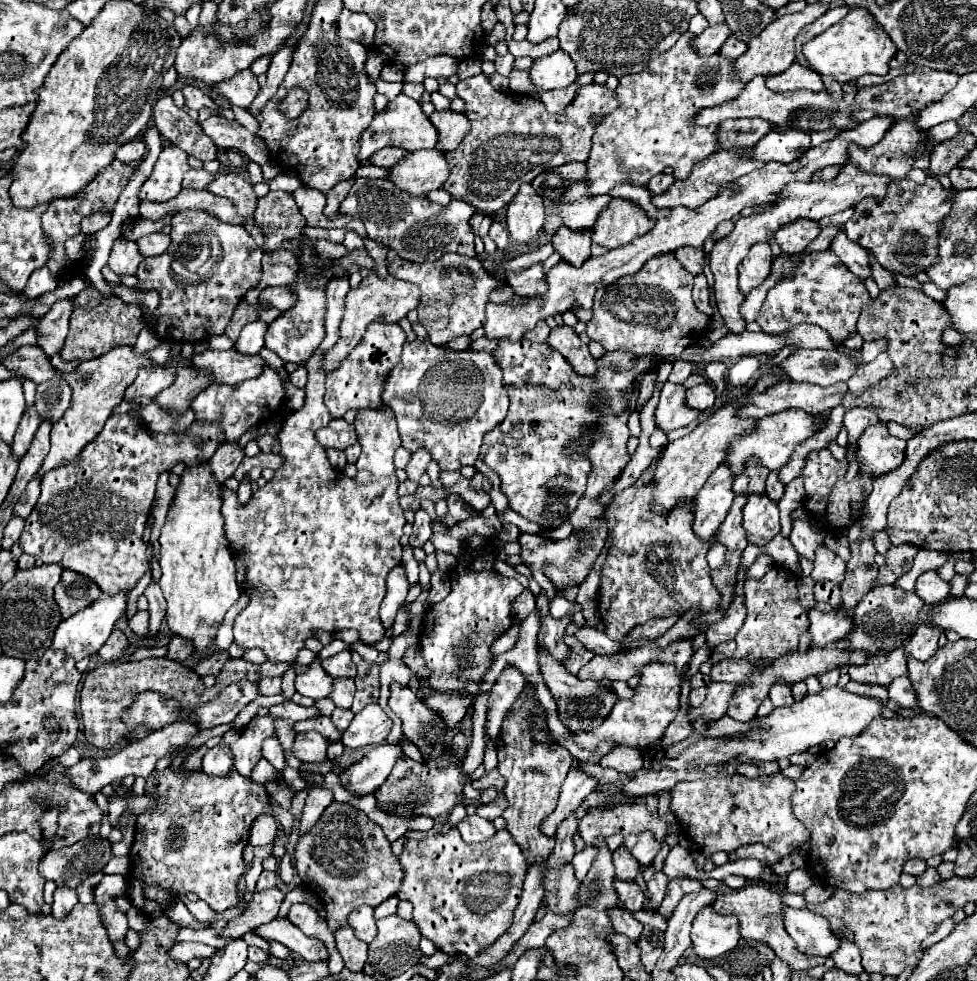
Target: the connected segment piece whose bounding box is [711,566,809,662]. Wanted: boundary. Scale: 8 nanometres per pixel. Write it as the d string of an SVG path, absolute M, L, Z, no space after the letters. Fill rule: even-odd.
M773 566L761 580L749 578L745 582L747 620L733 640L713 648L711 660L719 662L725 658L735 658L735 660L757 662L759 658L777 658L781 654L795 652L799 636L809 628L807 612L797 602L799 602L797 578L793 574L789 578L789 574L781 566Z

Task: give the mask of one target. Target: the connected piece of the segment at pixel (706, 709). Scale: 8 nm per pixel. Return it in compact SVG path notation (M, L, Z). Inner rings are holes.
M711 684L707 688L707 698L703 700L703 704L697 708L689 708L689 722L693 724L697 718L705 718L707 722L719 720L725 714L735 688L739 688L739 684Z

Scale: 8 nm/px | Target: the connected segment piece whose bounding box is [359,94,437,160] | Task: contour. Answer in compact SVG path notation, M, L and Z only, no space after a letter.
M399 94L395 100L391 100L375 116L375 120L369 126L369 130L363 132L359 160L367 160L377 150L387 148L387 146L397 146L397 148L403 148L407 152L413 152L413 150L423 150L423 148L435 148L435 144L437 144L437 130L433 128L431 120L423 114L419 102L415 102L413 98L409 98L405 94Z

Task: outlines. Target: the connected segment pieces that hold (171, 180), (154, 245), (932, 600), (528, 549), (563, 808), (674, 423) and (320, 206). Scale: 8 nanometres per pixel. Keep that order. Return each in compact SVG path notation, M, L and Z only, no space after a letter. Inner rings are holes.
M165 146L159 154L151 178L139 190L139 200L167 202L175 198L181 190L181 180L187 170L187 154L177 146Z
M147 234L143 238L137 240L137 248L141 252L141 256L159 256L167 246L169 246L171 238L165 234Z
M927 570L919 576L915 592L925 604L939 604L951 596L951 586L949 582L941 580L941 576L935 570Z
M521 534L519 544L521 544L521 558L527 564L533 564L535 568L541 568L545 560L563 568L563 564L577 552L575 536L569 536L565 540L549 540L537 534Z
M571 768L571 772L567 774L565 782L561 784L561 794L559 794L559 802L557 802L557 808L551 816L547 816L547 820L543 820L543 832L547 836L553 836L559 822L563 818L567 818L569 812L577 810L581 806L581 802L587 798L587 794L591 794L597 786L597 780L587 774L585 770L581 768Z
M665 382L655 410L655 426L663 432L671 432L675 428L689 426L697 416L699 412L685 404L685 388L681 384Z
M307 186L299 187L293 192L293 197L308 226L327 229L344 228L349 221L356 218L356 216L343 214L334 221L327 220L323 214L326 194Z

